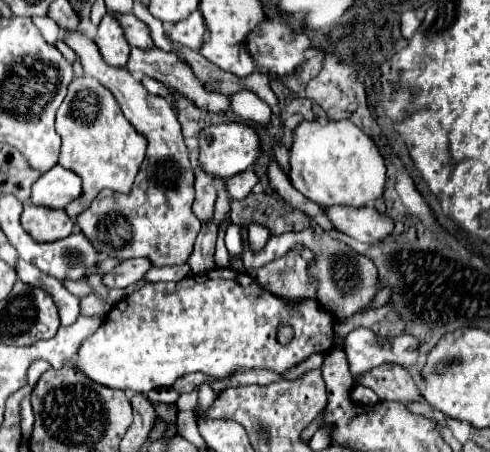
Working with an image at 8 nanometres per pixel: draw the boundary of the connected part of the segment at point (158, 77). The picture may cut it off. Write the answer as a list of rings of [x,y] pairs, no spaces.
[[[131,47],[131,59],[129,59],[129,63],[127,63],[127,69],[129,69],[133,75],[137,75],[137,77],[147,75],[147,77],[151,77],[151,79],[155,79],[155,81],[159,81],[159,83],[171,87],[173,91],[177,91],[177,93],[181,93],[183,97],[187,97],[195,107],[207,109],[207,111],[211,111],[211,113],[227,113],[227,111],[231,111],[231,107],[229,107],[229,105],[231,105],[231,97],[229,97],[229,95],[223,95],[223,93],[207,91],[205,85],[193,75],[191,67],[185,65],[185,63],[181,63],[173,53],[161,51],[161,49],[157,49],[157,47],[153,47],[151,51],[149,51],[149,49]]]

